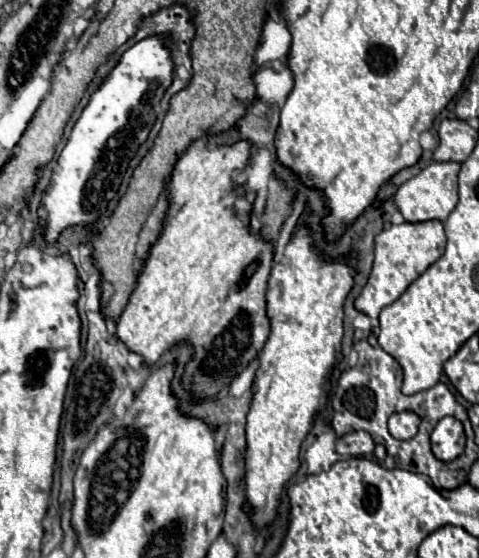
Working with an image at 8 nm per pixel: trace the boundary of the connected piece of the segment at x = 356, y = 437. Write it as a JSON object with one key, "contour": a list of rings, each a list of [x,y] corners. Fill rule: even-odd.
{"contour":[[[364,430],[350,432],[336,440],[336,452],[342,456],[366,456],[374,452],[374,440]]]}

